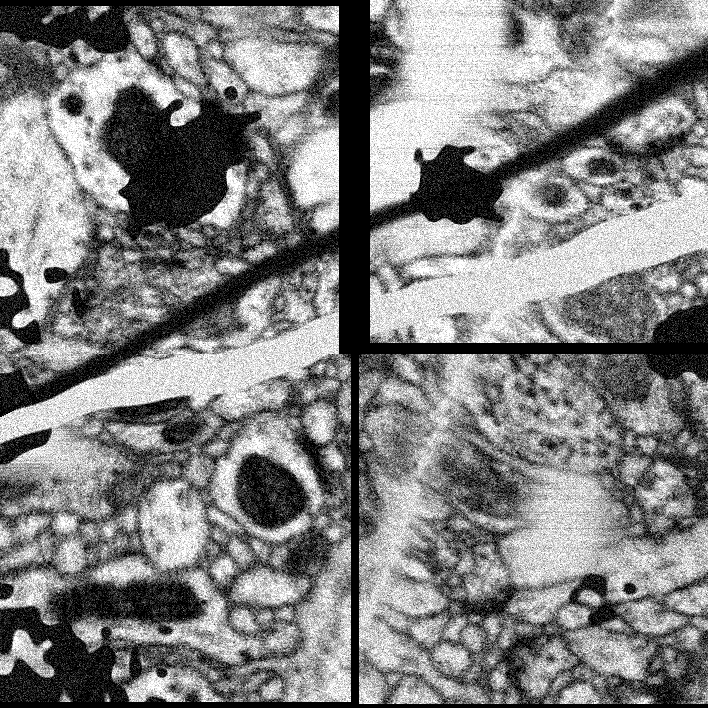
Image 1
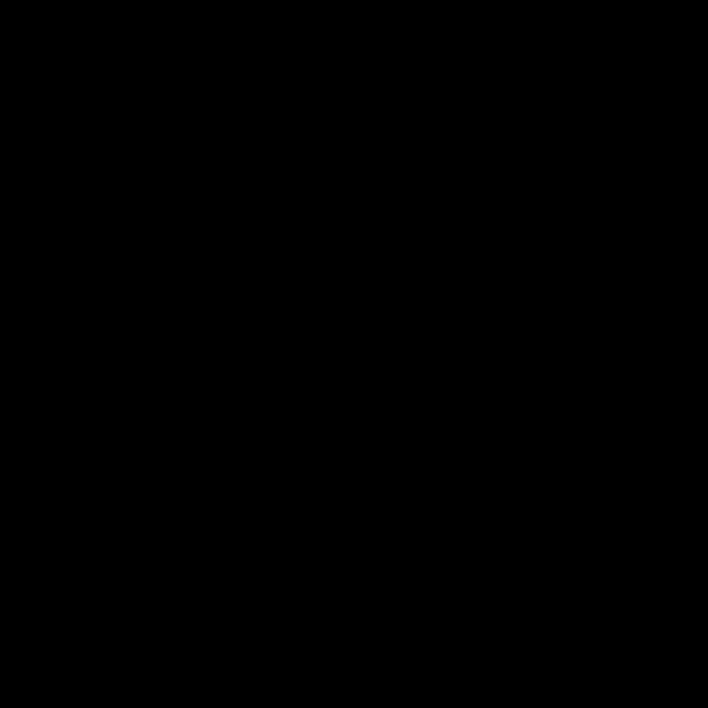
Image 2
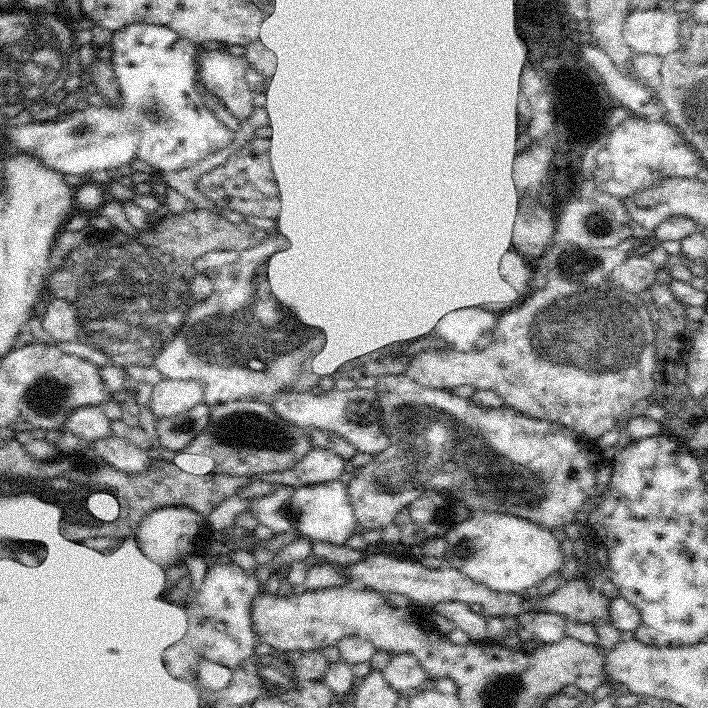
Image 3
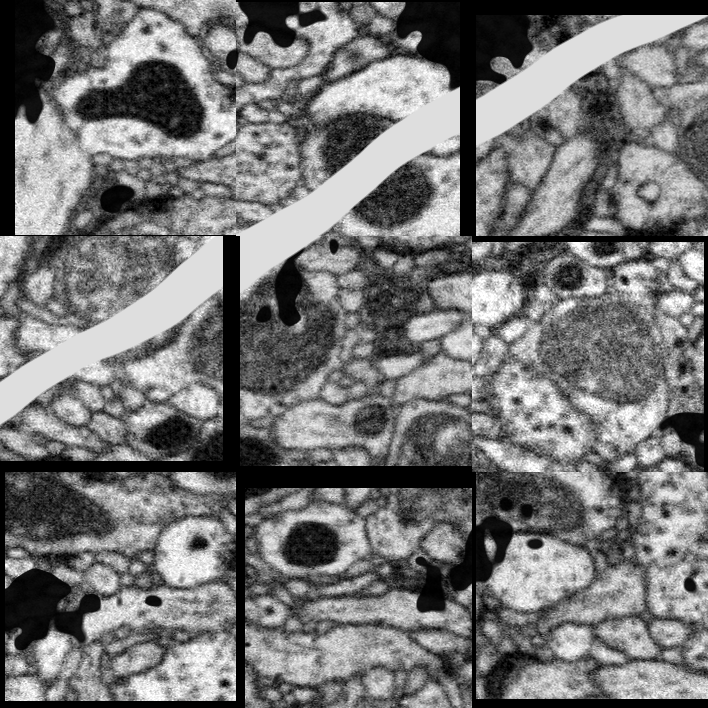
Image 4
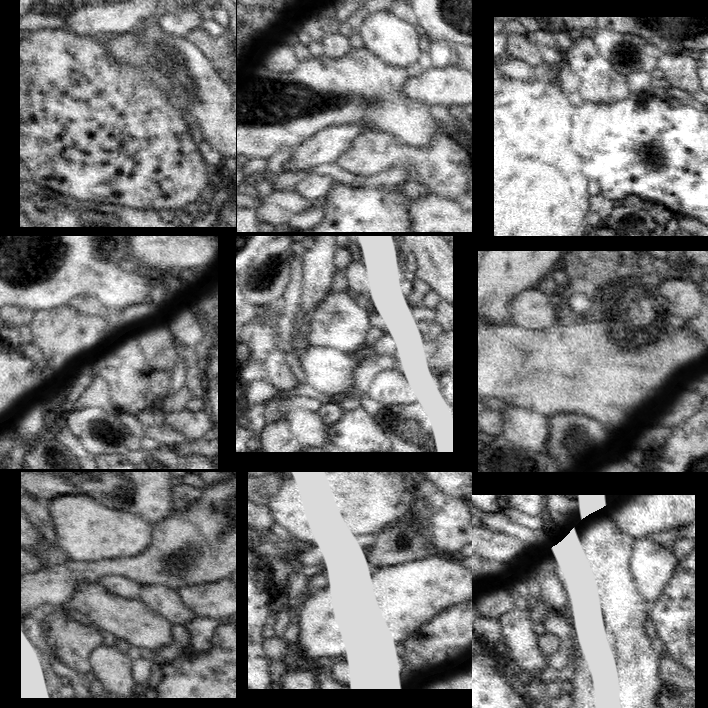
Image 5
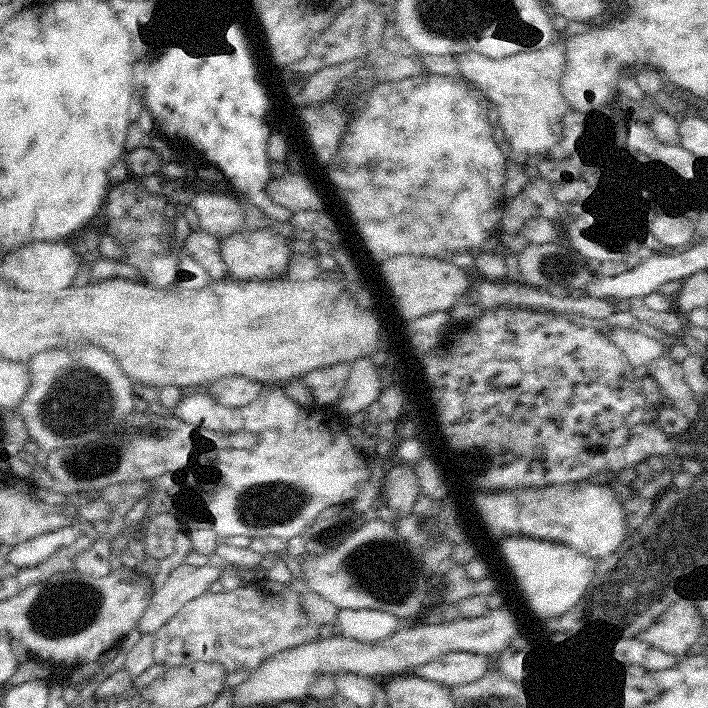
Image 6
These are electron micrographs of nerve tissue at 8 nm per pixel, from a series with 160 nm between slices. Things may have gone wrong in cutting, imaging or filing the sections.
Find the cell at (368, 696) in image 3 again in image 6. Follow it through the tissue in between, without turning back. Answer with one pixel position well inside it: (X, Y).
(420, 700)

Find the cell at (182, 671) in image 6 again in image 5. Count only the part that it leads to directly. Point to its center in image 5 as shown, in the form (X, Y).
(435, 222)

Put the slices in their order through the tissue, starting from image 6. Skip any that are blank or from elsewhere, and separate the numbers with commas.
6, 5, 1, 4, 3

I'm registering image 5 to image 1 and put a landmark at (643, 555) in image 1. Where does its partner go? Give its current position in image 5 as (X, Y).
(189, 527)

